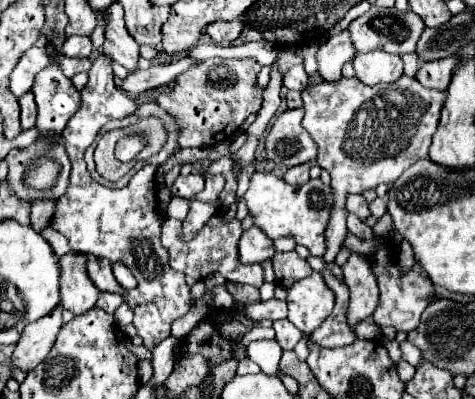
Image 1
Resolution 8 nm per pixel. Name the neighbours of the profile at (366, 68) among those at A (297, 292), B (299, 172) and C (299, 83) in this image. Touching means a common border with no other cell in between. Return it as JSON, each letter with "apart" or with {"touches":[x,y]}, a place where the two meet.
{"A":"apart","B":"apart","C":"apart"}

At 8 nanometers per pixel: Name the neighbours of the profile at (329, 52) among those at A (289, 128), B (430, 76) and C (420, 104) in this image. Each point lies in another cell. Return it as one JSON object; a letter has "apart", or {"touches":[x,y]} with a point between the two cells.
{"A":"apart","B":"apart","C":{"touches":[334,81]}}

